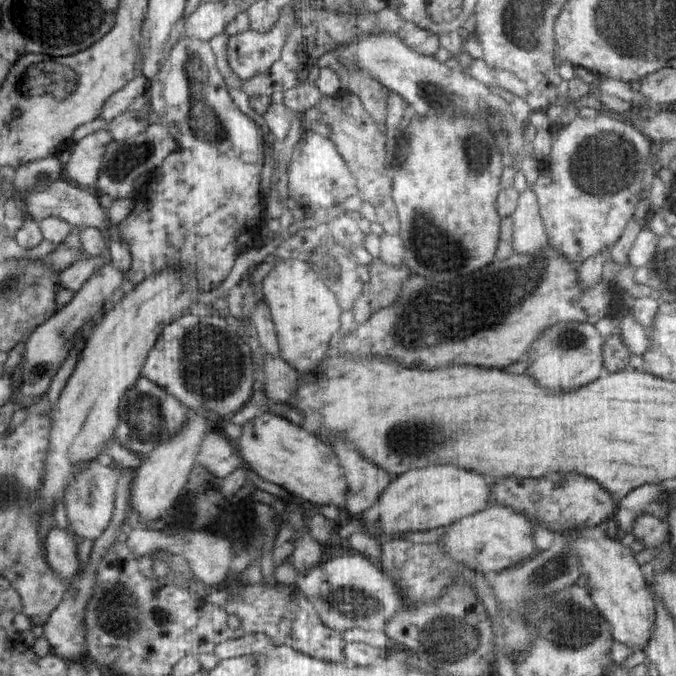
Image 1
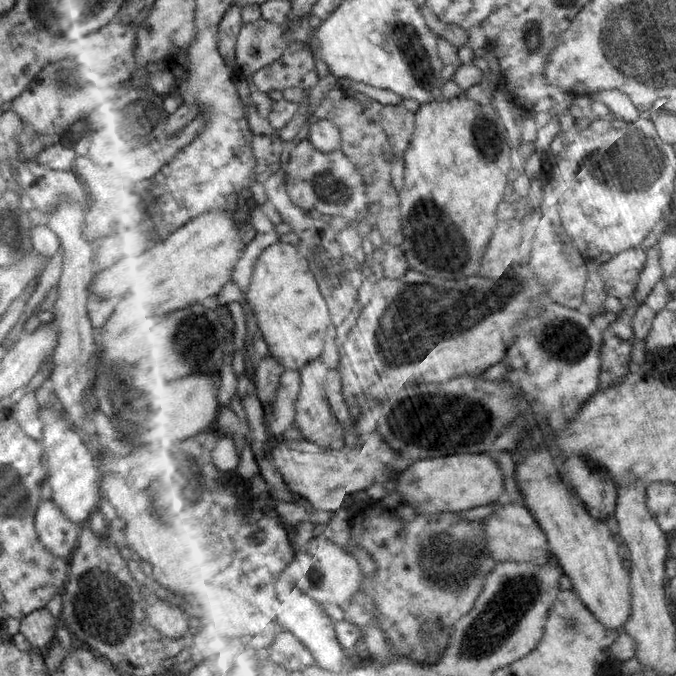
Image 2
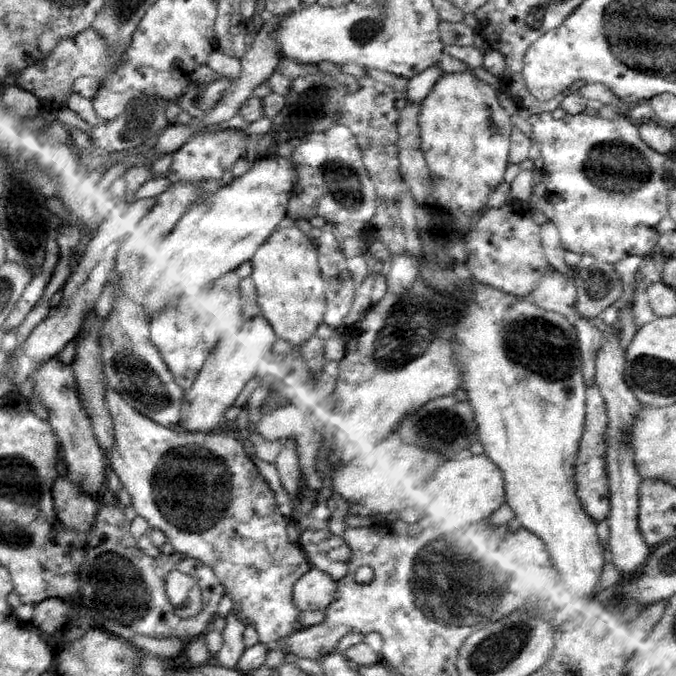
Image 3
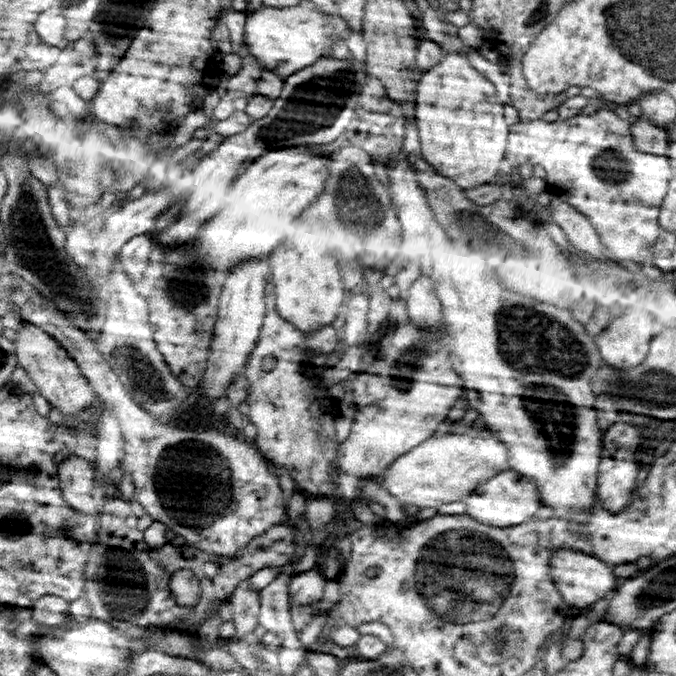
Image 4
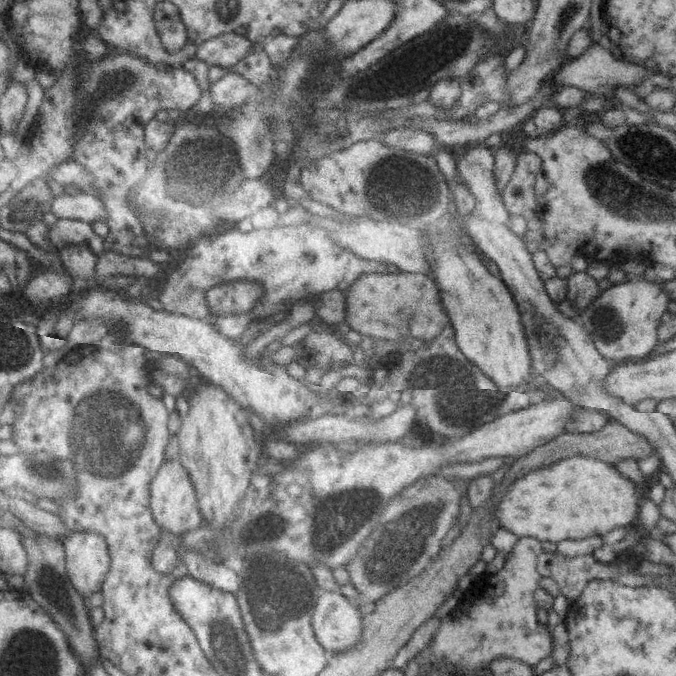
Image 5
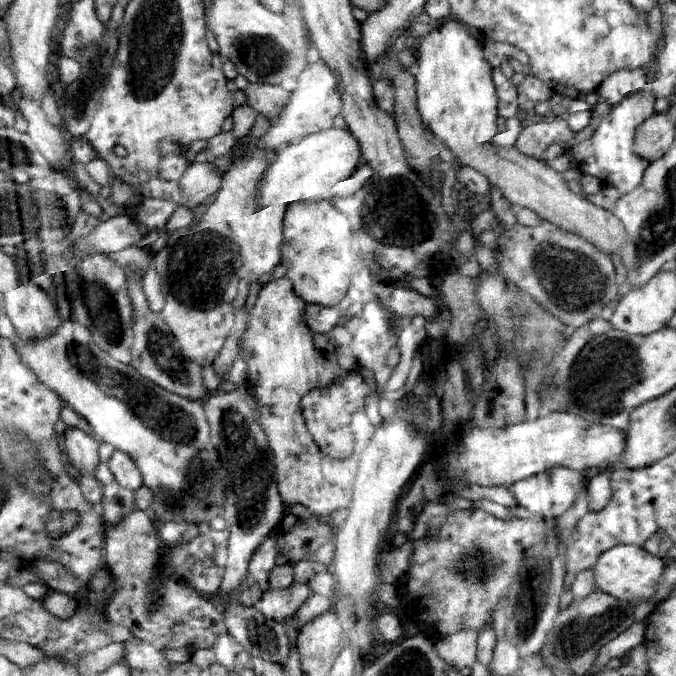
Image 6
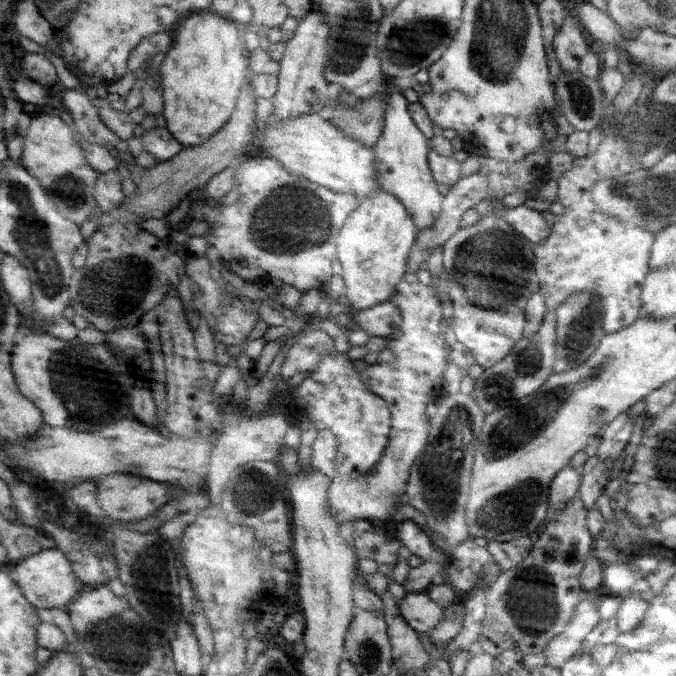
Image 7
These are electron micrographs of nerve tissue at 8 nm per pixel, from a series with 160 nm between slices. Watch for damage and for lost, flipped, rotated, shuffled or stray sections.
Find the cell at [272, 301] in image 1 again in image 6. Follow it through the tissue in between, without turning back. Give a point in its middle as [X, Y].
[317, 251]

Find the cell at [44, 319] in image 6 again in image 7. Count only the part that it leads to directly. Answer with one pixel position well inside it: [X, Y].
[665, 292]

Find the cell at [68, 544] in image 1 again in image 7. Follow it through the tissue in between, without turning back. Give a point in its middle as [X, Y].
[616, 435]

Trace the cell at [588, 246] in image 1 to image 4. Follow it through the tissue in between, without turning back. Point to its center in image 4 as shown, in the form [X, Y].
[591, 160]

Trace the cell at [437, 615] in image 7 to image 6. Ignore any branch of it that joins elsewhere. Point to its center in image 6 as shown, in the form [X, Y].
[279, 604]

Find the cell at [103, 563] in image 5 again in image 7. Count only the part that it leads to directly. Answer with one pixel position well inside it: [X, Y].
[45, 579]

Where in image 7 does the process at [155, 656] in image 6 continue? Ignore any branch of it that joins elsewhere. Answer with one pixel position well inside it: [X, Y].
[585, 617]

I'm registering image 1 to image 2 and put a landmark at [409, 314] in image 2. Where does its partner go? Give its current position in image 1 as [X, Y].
[416, 309]

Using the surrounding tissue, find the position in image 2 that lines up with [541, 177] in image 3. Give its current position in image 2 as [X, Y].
[540, 183]

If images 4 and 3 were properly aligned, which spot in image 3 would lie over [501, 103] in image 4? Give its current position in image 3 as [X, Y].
[502, 100]

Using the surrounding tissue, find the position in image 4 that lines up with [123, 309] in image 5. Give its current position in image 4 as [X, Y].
[345, 542]

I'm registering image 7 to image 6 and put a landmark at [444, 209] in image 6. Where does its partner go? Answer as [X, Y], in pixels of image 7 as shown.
[247, 215]

